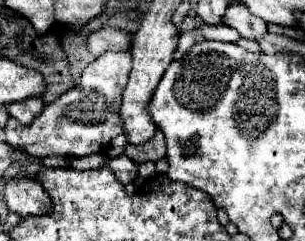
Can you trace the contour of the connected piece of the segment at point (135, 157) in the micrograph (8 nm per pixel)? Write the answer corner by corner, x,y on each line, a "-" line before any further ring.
160,129
148,143
134,147
134,145
126,145
124,153
134,161
134,163
144,163
144,161
158,161
166,155
166,145
164,145
164,133

